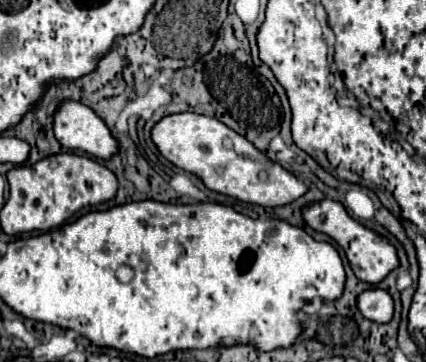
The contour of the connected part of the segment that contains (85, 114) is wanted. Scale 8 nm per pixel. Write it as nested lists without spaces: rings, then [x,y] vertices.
[[[68,101],[54,121],[56,139],[68,149],[86,151],[98,159],[110,159],[120,153],[120,145],[108,125],[86,105]]]

